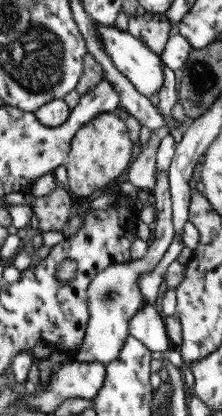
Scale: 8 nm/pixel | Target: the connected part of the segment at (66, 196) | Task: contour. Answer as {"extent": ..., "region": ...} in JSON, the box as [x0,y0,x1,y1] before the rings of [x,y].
{"extent":[31,185,74,231],"region":[[[59,185],[52,193],[37,197],[31,206],[38,219],[40,229],[44,231],[60,231],[74,215],[74,204],[68,190]]]}

